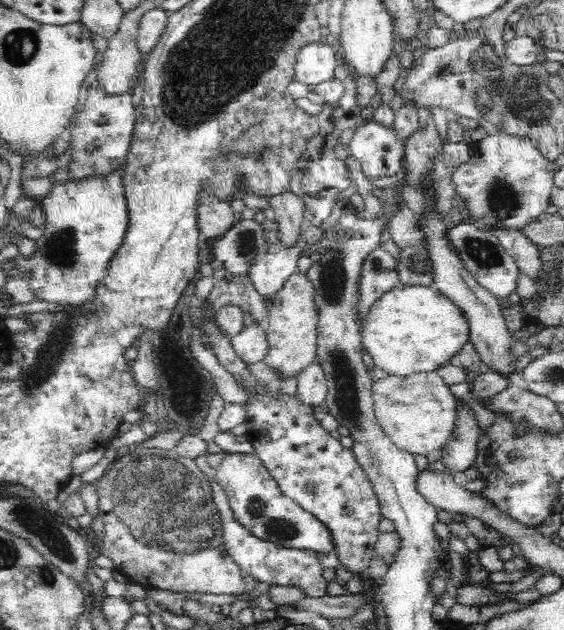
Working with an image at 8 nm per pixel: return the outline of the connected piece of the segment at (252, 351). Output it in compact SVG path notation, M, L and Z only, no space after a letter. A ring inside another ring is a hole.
M255 319L250 325L242 325L242 329L231 339L235 353L245 363L261 361L268 351L266 342L266 325Z

